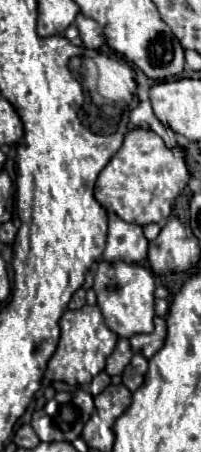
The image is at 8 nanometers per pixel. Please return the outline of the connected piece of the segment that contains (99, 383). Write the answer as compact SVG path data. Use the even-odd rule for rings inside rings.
M101 371L93 381L91 381L91 385L89 385L89 391L93 393L93 395L99 395L107 385L111 383L111 377L105 373L105 371Z

